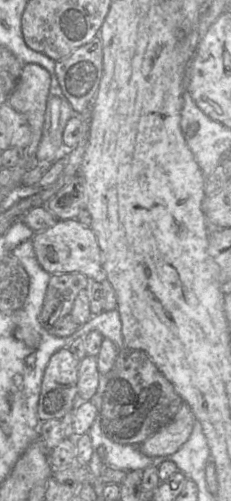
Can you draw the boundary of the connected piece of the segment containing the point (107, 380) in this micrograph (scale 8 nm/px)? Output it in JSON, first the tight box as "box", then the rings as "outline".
{"box":[90,350,183,445],"outline":[[[132,350],[122,368],[100,374],[97,392],[90,399],[100,415],[103,434],[119,444],[141,445],[172,421],[183,400],[173,385],[141,350]]]}

